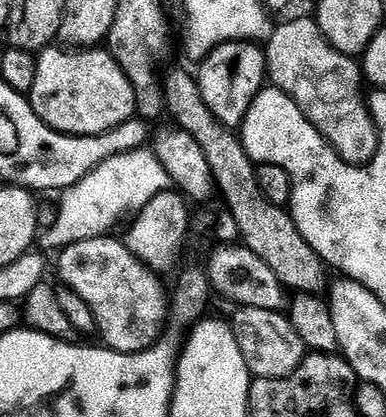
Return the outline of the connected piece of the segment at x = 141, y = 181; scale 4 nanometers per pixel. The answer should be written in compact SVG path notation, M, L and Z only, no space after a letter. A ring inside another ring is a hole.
M144 146L117 154L101 166L94 168L81 182L66 189L59 200L59 213L55 216L55 225L38 237L37 244L44 253L55 254L67 248L73 242L85 242L89 238L114 233L115 227L132 214L138 214L157 194L172 187L169 174L155 157L150 147Z

